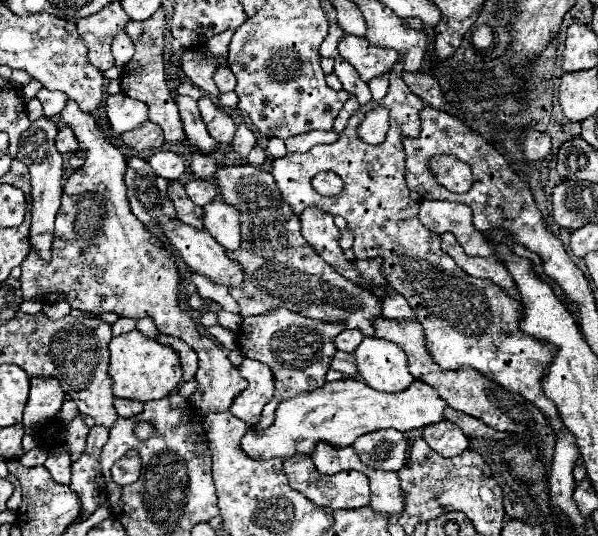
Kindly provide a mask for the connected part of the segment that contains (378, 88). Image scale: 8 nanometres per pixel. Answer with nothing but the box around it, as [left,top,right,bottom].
[369,76,389,100]

